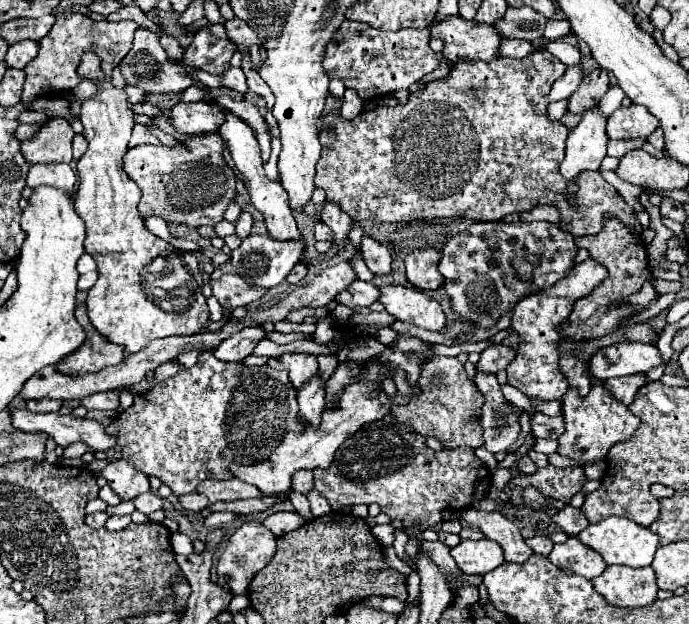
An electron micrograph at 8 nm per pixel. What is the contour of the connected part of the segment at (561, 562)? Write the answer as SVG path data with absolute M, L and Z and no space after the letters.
M568 536L566 542L554 544L554 550L548 554L548 558L564 572L568 574L578 574L588 580L596 578L598 574L604 572L606 562L602 556L592 550L590 546L582 544L576 536Z

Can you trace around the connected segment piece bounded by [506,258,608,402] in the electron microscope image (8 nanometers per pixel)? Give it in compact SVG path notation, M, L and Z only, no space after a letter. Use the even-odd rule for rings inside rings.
M588 258L582 264L576 264L570 270L570 274L564 276L560 282L556 282L552 288L540 290L538 294L528 296L514 306L512 328L518 332L520 344L518 344L518 354L514 362L506 368L510 386L518 388L528 398L536 398L544 402L562 400L562 396L568 392L570 386L566 376L560 370L560 342L564 340L564 334L560 328L568 322L574 302L590 294L606 276L608 276L608 270L604 270L604 266Z

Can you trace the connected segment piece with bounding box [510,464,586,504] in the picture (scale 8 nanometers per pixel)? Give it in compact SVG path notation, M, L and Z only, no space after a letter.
M548 464L546 468L538 470L538 480L518 476L518 478L510 480L510 486L518 484L520 488L526 488L526 486L534 484L546 498L556 498L556 500L562 500L564 504L568 504L572 500L572 496L582 490L584 482L586 482L586 476L584 476L582 466L554 468L552 464Z

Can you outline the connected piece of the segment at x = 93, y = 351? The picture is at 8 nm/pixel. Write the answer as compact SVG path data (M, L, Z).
M78 302L76 304L76 312L74 312L78 324L82 326L82 330L86 332L86 340L84 344L68 354L66 358L62 358L56 364L56 370L62 374L70 374L70 376L80 376L80 374L88 374L88 372L100 372L106 366L112 364L120 364L126 356L122 346L110 344L106 342L100 334L96 334L90 318L86 316L86 304Z

